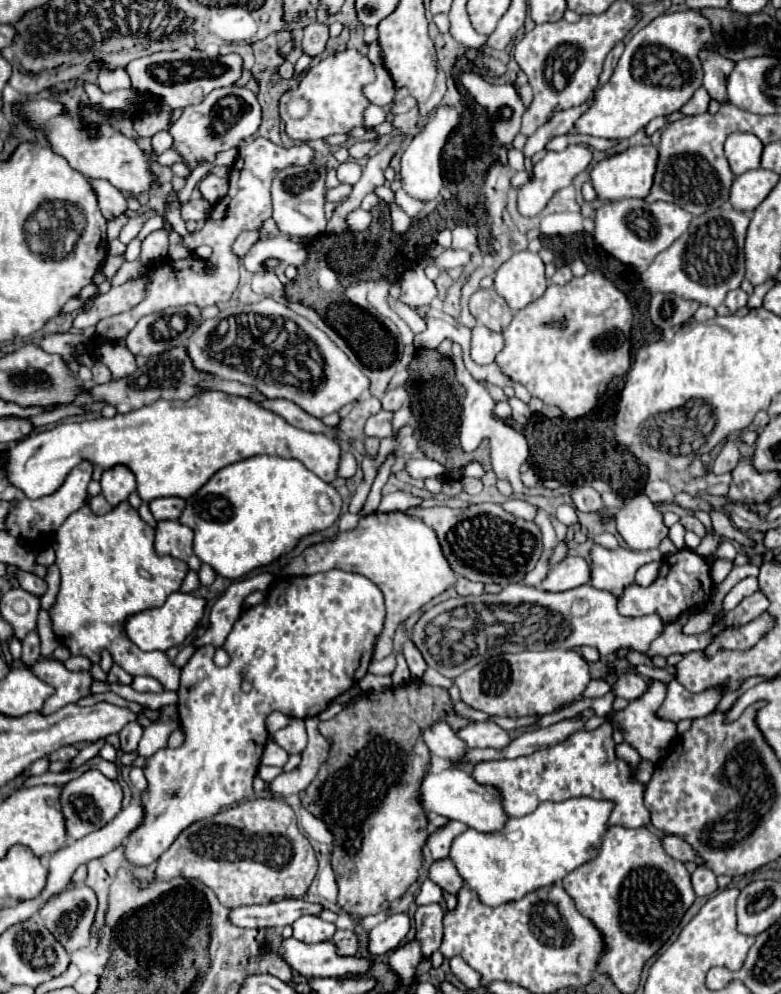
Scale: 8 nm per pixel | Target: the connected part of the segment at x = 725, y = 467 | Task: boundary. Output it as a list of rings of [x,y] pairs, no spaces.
[[[728,440],[728,442],[724,444],[724,448],[720,450],[720,454],[714,458],[712,472],[714,472],[714,474],[726,474],[726,472],[734,470],[738,462],[740,462],[738,446],[736,446],[734,440]]]

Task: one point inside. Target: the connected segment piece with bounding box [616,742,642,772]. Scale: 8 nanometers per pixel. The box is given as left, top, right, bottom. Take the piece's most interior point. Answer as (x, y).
(624, 750)

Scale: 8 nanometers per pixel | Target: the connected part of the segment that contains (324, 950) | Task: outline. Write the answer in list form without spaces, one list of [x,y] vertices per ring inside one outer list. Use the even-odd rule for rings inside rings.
[[[296,938],[282,940],[282,960],[306,978],[328,978],[346,974],[366,974],[370,968],[368,958],[342,958],[334,952],[334,944],[306,944]]]

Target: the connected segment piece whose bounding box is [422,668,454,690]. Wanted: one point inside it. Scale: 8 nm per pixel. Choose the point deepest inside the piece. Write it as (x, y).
(431, 677)

